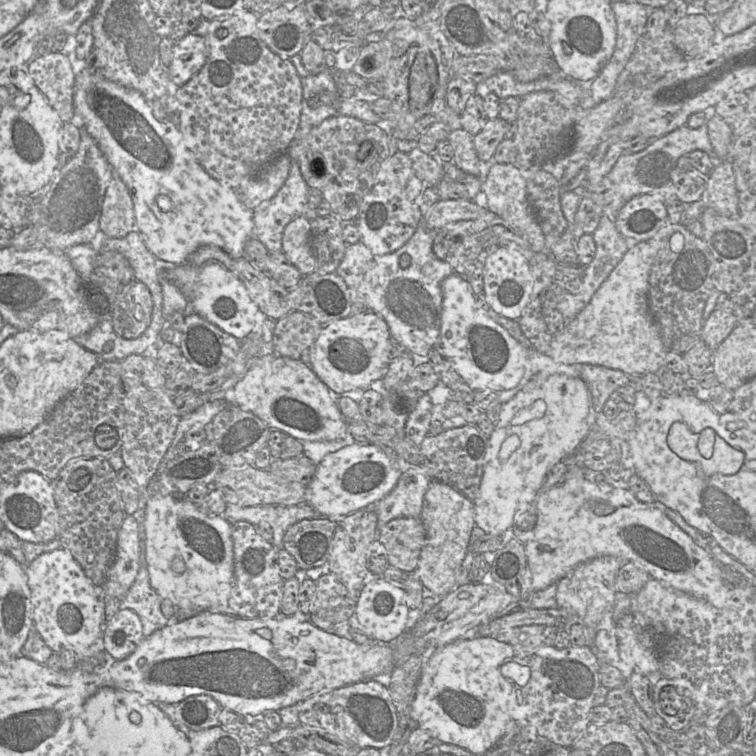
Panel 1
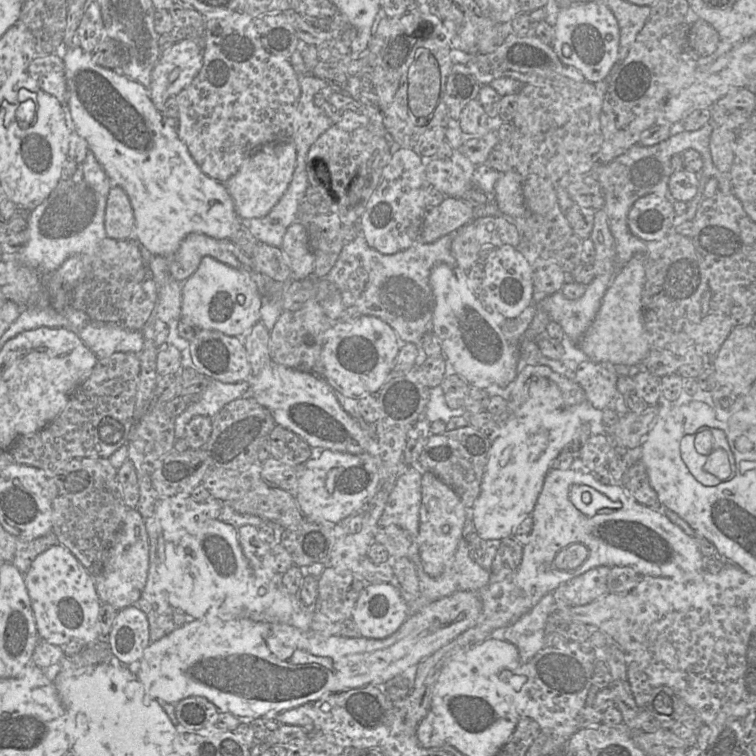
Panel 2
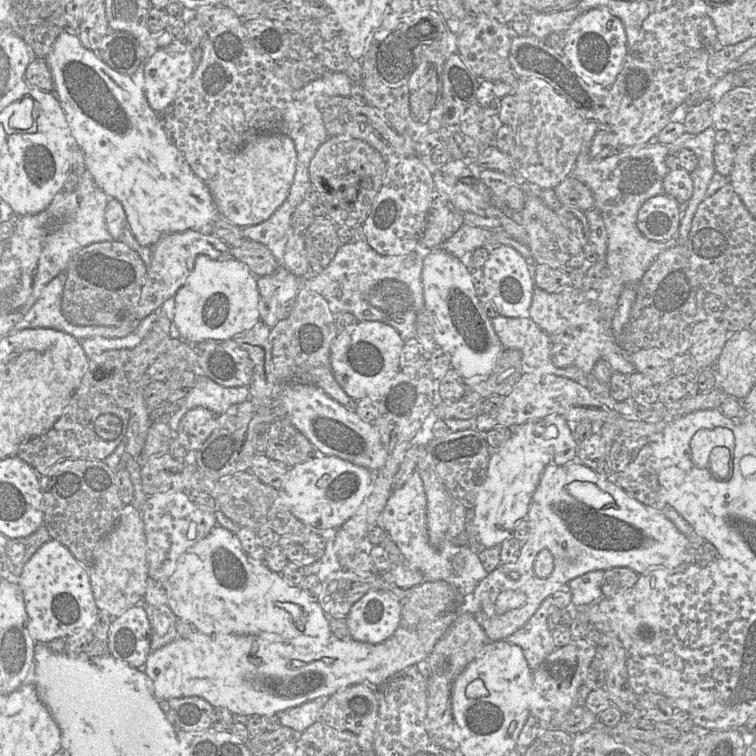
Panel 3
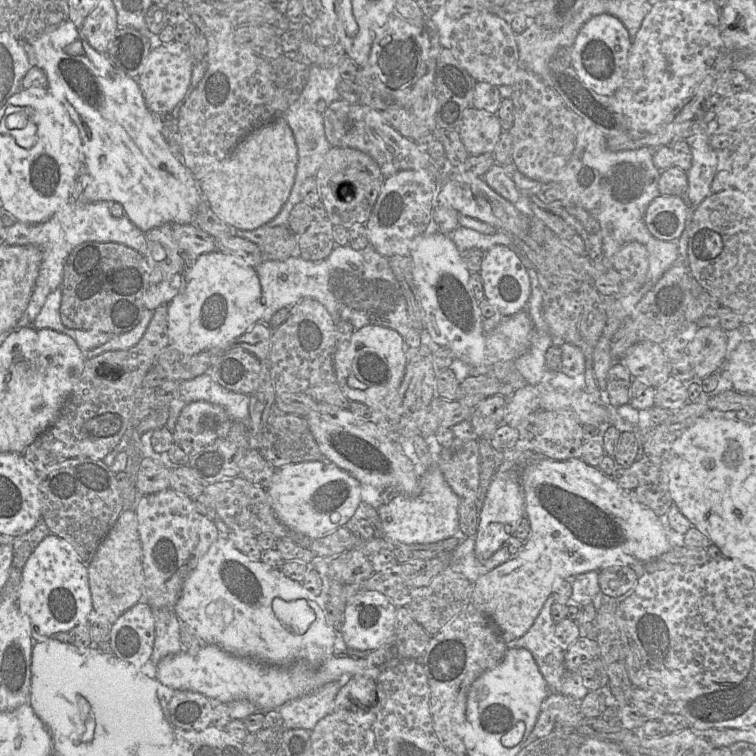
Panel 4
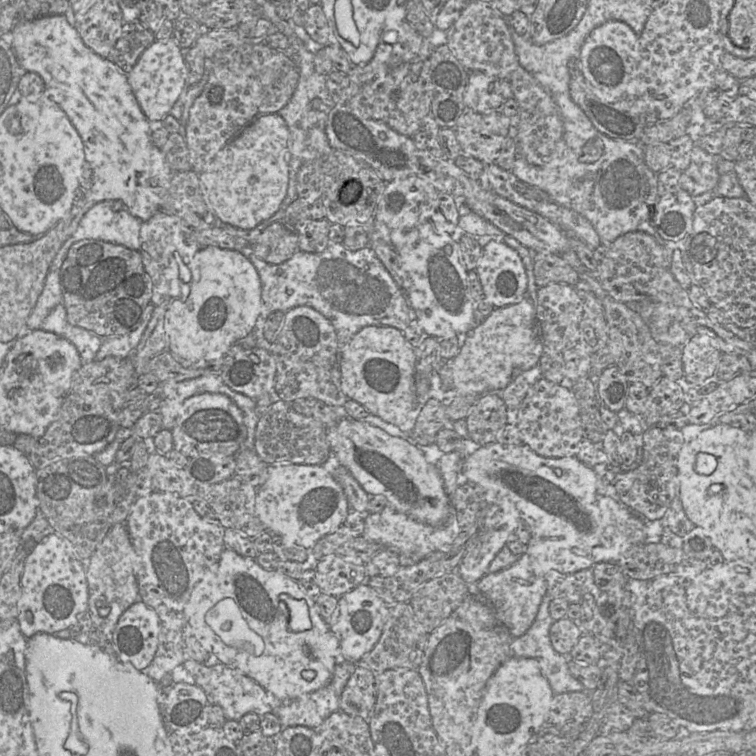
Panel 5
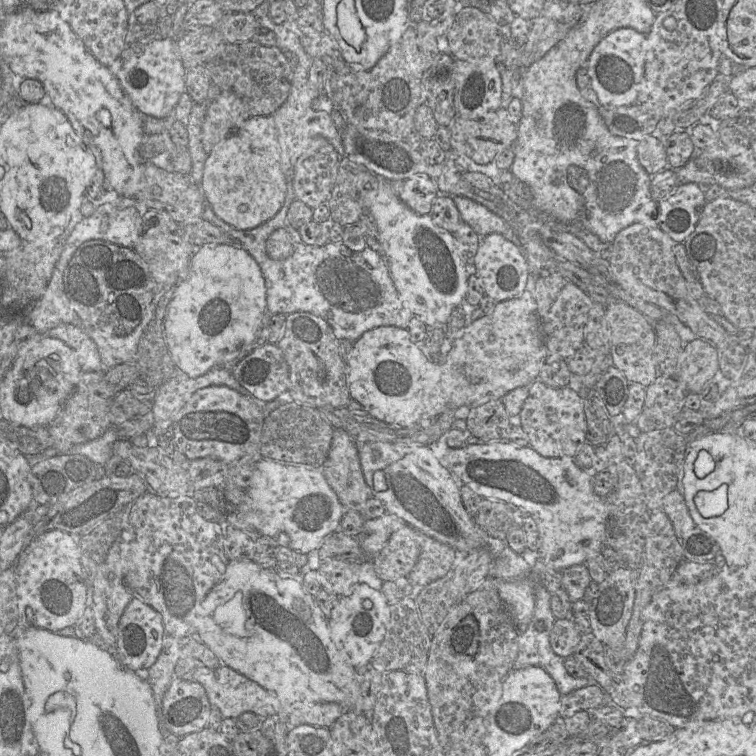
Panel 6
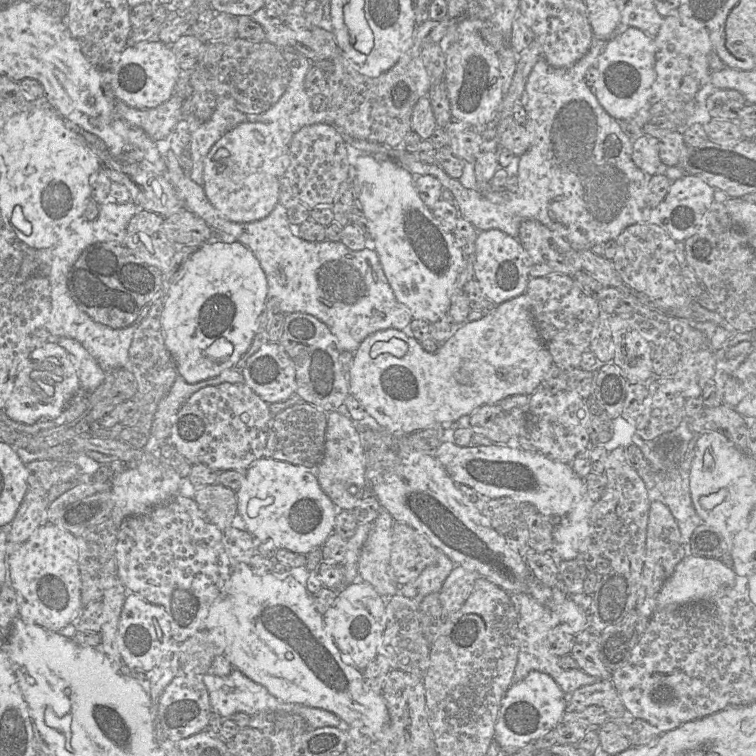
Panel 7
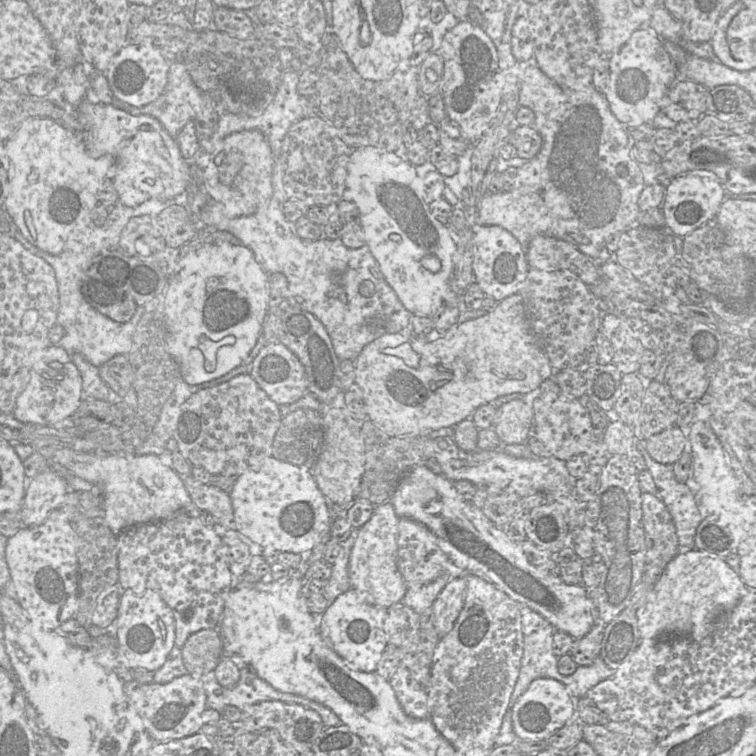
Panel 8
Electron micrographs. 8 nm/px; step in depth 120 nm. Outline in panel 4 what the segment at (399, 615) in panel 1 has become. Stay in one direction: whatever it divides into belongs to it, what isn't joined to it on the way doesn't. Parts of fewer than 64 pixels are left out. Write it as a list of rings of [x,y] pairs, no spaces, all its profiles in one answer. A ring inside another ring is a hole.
[[[363,591],[353,596],[343,613],[341,635],[349,649],[372,651],[390,636],[396,608],[378,591]]]

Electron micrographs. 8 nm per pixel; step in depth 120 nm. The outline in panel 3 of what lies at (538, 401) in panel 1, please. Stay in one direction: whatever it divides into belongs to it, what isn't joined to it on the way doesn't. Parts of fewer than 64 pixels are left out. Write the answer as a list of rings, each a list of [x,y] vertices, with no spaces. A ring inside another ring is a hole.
[[[533,422],[515,427],[504,447],[491,453],[486,478],[473,507],[473,523],[483,548],[500,546],[512,536],[516,524],[526,519],[541,474],[552,459],[553,449],[535,441]]]

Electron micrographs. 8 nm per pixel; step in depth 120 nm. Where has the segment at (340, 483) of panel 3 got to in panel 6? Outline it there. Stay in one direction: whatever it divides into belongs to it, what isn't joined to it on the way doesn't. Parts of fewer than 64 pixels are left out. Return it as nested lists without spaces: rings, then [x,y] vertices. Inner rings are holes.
[[[258,458],[254,463],[253,467],[253,475],[251,478],[251,482],[249,487],[246,489],[247,492],[247,521],[254,526],[254,528],[264,536],[269,536],[276,538],[279,533],[285,533],[287,537],[287,545],[290,549],[300,552],[302,554],[308,554],[314,549],[317,549],[322,541],[331,533],[339,530],[340,528],[340,521],[345,513],[345,508],[341,504],[339,498],[337,497],[336,493],[333,489],[329,486],[323,472],[322,468],[315,468],[313,466],[307,465],[296,465],[290,464],[286,462],[279,462],[273,459],[266,459],[266,458]]]

